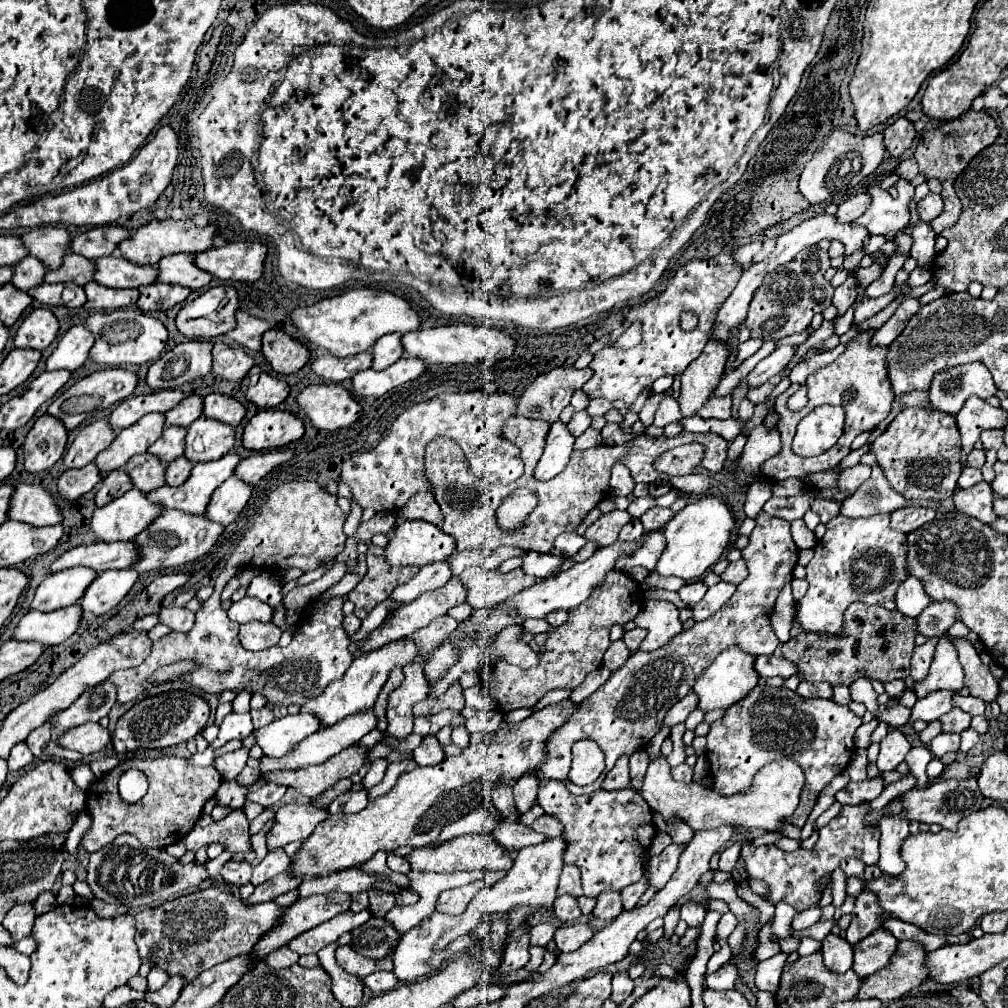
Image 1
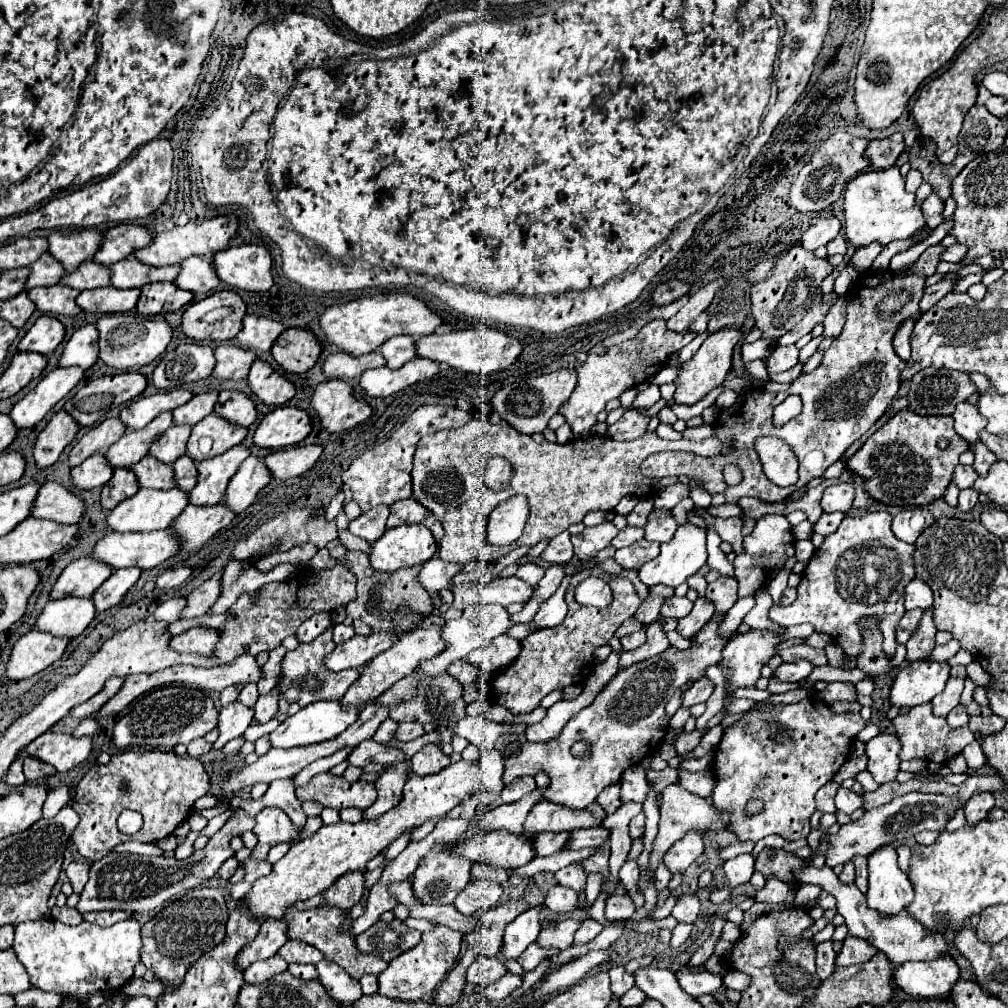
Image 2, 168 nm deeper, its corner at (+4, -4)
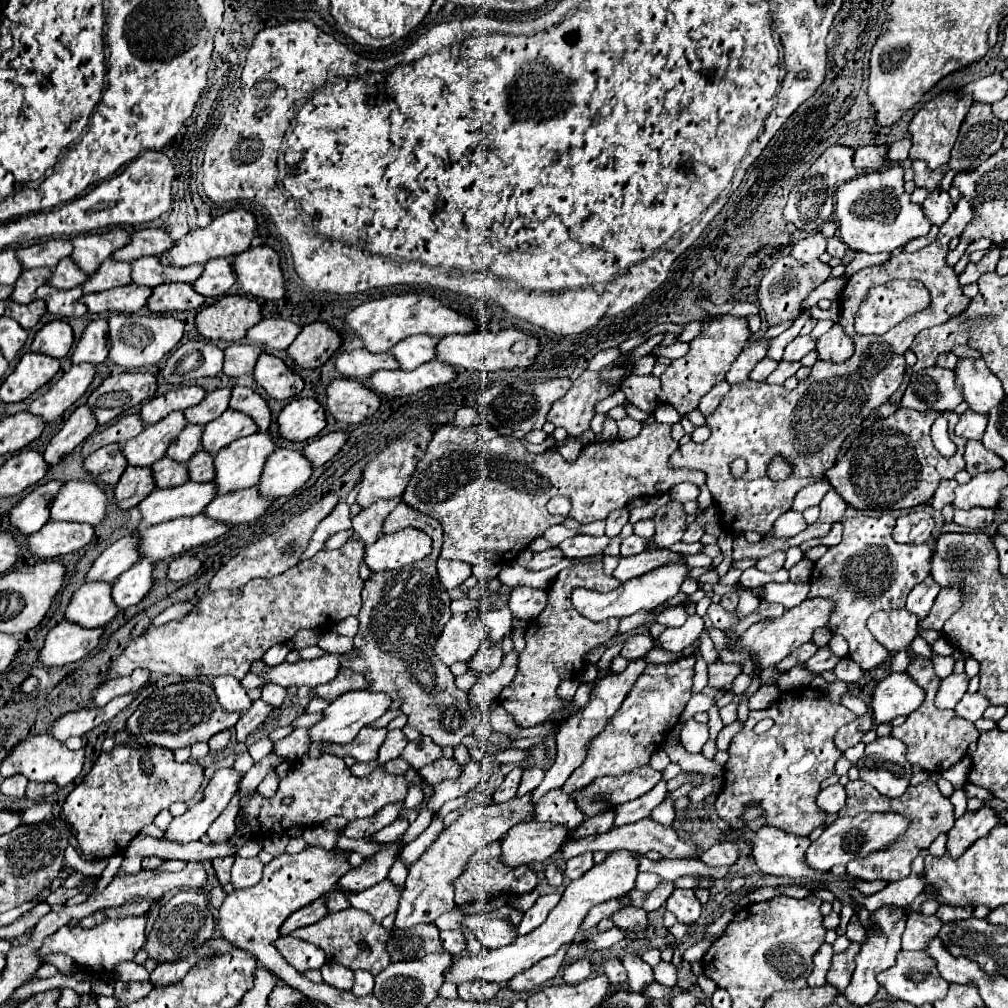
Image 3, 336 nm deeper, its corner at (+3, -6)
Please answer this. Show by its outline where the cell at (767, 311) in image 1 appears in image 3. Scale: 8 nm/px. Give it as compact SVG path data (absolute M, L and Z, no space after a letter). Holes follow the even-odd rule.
M791 256L779 258L767 270L767 274L763 276L761 286L759 286L759 294L757 294L767 324L769 326L777 326L781 322L797 318L801 314L801 302L803 302L803 298L807 298L819 284L823 284L829 274L831 274L831 266L827 266L827 264L819 262L819 260L803 264L803 262L797 262Z

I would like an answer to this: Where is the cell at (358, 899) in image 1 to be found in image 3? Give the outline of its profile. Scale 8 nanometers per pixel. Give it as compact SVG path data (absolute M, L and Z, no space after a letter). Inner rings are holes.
M325 964L321 968L323 980L333 986L333 988L341 988L341 990L351 990L353 986L353 970L341 966L341 964Z

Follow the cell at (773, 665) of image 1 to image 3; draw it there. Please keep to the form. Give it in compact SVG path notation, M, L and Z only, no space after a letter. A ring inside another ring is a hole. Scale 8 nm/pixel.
M823 646L817 650L817 654L813 658L809 658L809 662L805 664L811 672L823 672L823 670L833 670L833 666L839 662L841 658L835 656L829 646Z

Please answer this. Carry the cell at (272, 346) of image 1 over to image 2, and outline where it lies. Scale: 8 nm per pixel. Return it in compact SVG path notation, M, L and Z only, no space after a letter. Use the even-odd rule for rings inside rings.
M300 328L284 330L282 336L272 346L274 360L292 374L302 374L310 370L318 356L320 356L320 344L316 342L314 334Z

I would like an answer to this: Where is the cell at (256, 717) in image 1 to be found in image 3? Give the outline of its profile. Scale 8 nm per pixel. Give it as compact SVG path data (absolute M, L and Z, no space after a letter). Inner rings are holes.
M267 684L267 686L263 688L263 700L265 700L265 702L269 702L269 704L273 704L275 708L279 708L279 706L283 704L285 696L287 696L287 690L285 690L283 686Z

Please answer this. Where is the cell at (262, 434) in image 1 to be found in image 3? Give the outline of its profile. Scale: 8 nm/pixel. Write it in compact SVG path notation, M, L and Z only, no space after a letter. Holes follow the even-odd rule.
M297 398L279 414L279 432L291 442L315 438L325 426L325 408L315 398Z

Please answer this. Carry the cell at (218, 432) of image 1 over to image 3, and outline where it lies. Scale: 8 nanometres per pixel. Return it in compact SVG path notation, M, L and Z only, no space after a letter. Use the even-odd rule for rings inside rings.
M227 408L217 420L211 420L205 426L201 446L203 450L215 456L221 448L229 446L233 440L249 436L253 432L257 432L257 424L251 418L247 418L247 414Z

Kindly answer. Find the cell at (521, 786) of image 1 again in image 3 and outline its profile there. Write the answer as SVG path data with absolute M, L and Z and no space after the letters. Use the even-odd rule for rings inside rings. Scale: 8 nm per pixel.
M535 766L533 768L525 768L523 776L521 776L521 784L519 784L517 796L525 796L525 794L533 792L541 784L543 776L545 776L545 772L541 768L535 768Z

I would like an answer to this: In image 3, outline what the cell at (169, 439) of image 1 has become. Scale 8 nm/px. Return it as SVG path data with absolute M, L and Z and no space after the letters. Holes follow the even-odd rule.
M187 424L185 430L179 434L179 438L169 446L167 456L173 458L175 462L187 464L191 460L191 456L199 450L203 428L205 426L199 426L199 424Z

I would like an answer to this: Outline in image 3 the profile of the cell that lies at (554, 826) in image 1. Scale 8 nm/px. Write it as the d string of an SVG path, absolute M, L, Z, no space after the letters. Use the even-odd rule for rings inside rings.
M561 788L549 790L545 796L541 796L541 800L535 806L537 806L537 814L535 814L537 822L561 824L561 826L569 828L571 832L577 826L581 826L585 820L583 812L577 810L575 802L569 796L565 796L565 792Z

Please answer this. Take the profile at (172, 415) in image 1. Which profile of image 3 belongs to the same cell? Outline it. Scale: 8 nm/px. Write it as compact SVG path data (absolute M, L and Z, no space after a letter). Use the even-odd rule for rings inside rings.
M219 388L219 390L209 392L203 398L203 402L185 410L187 422L205 426L207 422L215 420L217 416L221 416L229 408L229 398L231 398L231 388Z

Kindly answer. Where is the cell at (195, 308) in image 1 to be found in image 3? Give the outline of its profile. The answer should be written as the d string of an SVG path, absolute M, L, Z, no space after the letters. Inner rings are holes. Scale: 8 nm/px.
M223 296L197 314L197 330L207 340L241 342L251 326L263 320L261 308L247 296Z

